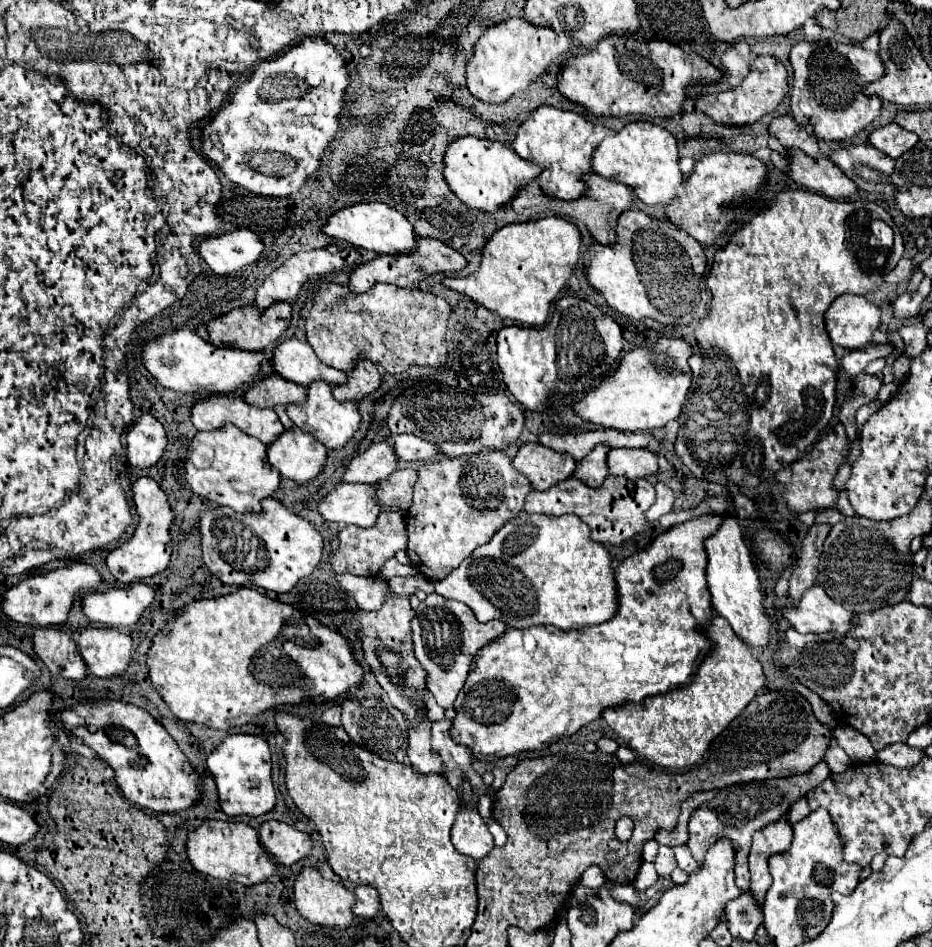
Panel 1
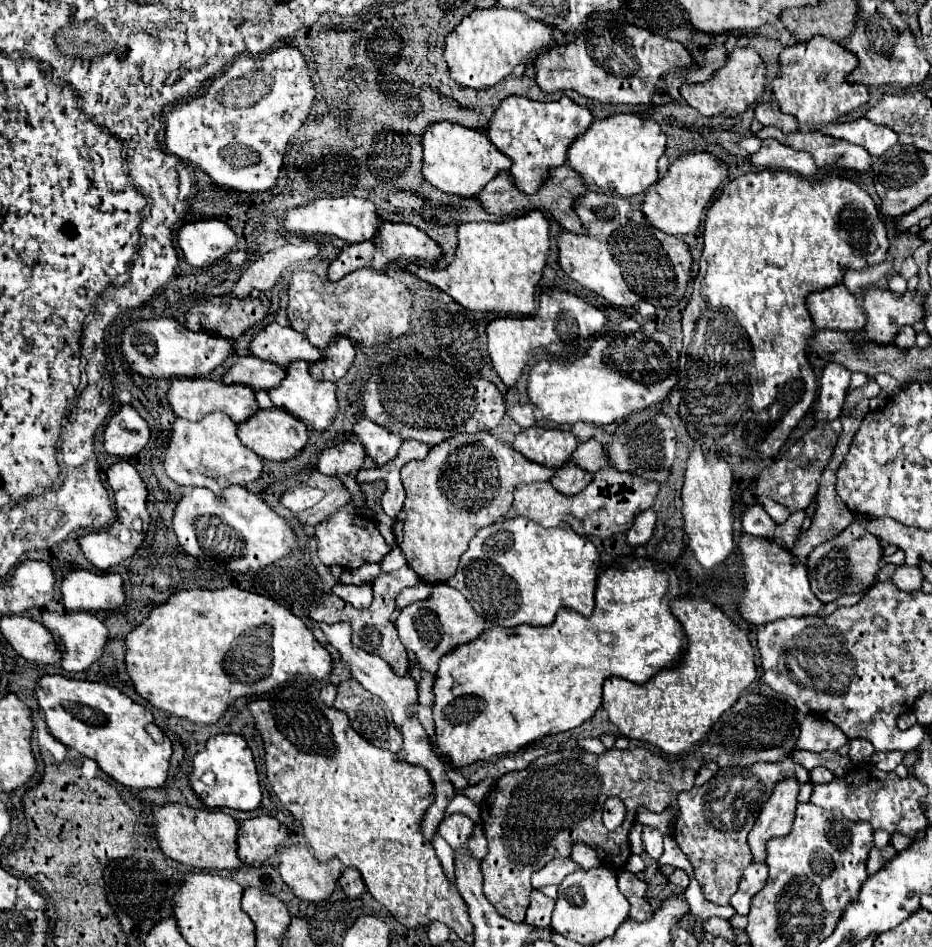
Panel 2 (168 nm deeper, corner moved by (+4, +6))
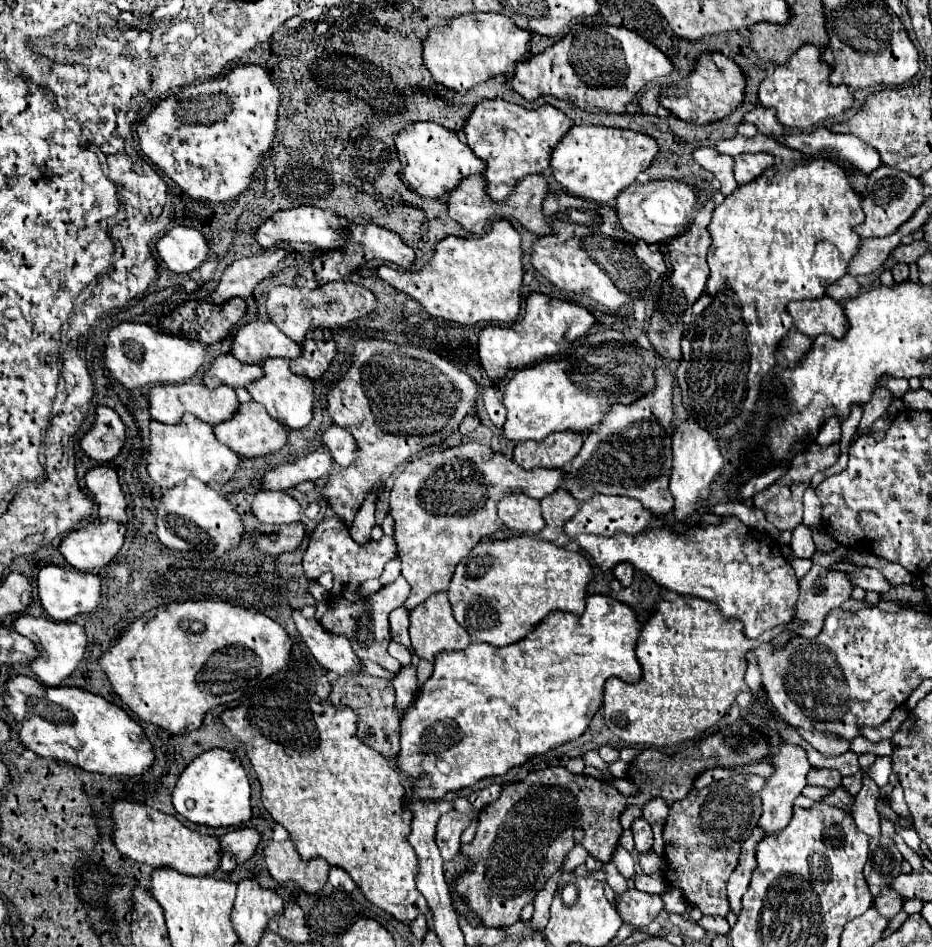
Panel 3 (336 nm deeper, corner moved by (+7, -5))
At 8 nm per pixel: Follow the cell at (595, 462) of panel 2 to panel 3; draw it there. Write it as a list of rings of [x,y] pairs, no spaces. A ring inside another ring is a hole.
[[[465,442],[459,446],[445,448],[441,452],[427,454],[423,458],[411,460],[403,472],[395,478],[391,496],[389,496],[389,514],[395,520],[395,542],[401,560],[401,572],[405,580],[411,584],[411,594],[405,602],[407,608],[415,608],[425,602],[429,596],[437,592],[447,592],[455,566],[477,546],[483,538],[495,534],[503,528],[503,522],[497,516],[497,502],[513,492],[525,492],[531,498],[541,500],[551,494],[565,480],[563,468],[519,468],[511,458],[501,452],[495,452],[491,446],[483,446],[479,442]]]

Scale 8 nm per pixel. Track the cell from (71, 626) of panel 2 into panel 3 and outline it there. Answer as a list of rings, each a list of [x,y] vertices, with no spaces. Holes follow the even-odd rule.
[[[21,616],[13,622],[13,628],[27,636],[29,640],[35,642],[39,648],[39,658],[29,664],[29,668],[39,676],[39,680],[47,686],[59,686],[65,678],[69,678],[79,662],[85,656],[87,648],[87,634],[85,628],[75,624],[75,622],[55,622],[55,620],[45,620],[45,618],[33,618],[33,616]]]

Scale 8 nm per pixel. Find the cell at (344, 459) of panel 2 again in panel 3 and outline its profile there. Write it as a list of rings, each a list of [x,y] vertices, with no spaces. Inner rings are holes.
[[[315,450],[307,456],[297,458],[295,462],[277,466],[263,476],[263,490],[287,490],[301,482],[315,482],[319,478],[327,478],[335,466],[335,460],[325,450]]]

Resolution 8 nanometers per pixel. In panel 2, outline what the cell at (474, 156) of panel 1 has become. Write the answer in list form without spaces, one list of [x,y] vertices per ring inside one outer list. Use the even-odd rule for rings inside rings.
[[[440,121],[430,125],[424,135],[420,137],[424,159],[422,159],[422,177],[442,189],[444,193],[462,195],[462,197],[474,197],[482,191],[482,187],[494,179],[502,169],[510,169],[510,161],[506,155],[502,155],[496,145],[488,141],[488,137],[476,129],[468,129],[450,121]]]

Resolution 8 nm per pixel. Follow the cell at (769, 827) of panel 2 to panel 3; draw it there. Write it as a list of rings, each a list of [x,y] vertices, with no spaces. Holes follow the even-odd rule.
[[[781,742],[779,754],[773,756],[773,764],[775,764],[775,774],[771,778],[767,778],[767,784],[761,792],[761,800],[763,800],[763,814],[759,818],[759,828],[765,830],[765,834],[777,834],[779,830],[783,830],[791,816],[793,816],[793,802],[795,798],[801,794],[805,782],[805,776],[811,768],[811,764],[807,762],[807,754],[805,750],[801,750],[799,746],[793,746],[789,742]]]

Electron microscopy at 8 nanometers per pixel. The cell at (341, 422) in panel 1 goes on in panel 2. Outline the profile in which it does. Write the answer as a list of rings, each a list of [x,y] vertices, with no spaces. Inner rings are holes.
[[[294,361],[294,365],[286,365],[284,369],[286,369],[286,377],[282,379],[282,383],[268,391],[272,403],[276,407],[288,411],[296,419],[304,421],[308,425],[308,429],[324,431],[334,421],[334,417],[338,413],[336,385],[330,383],[330,381],[316,381],[316,379],[312,379],[310,373],[308,373],[308,363],[306,361]]]

